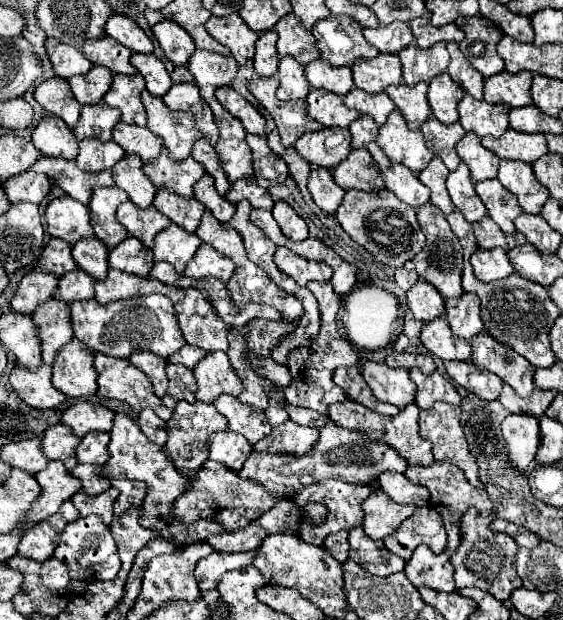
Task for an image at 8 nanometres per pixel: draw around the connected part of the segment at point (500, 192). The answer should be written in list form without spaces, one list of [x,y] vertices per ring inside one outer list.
[[[497,178],[493,180],[485,180],[485,182],[479,182],[475,186],[481,202],[485,204],[489,216],[493,218],[493,222],[505,232],[515,232],[513,228],[513,220],[521,214],[521,206],[517,204],[517,198],[505,190],[501,186],[501,182]]]

